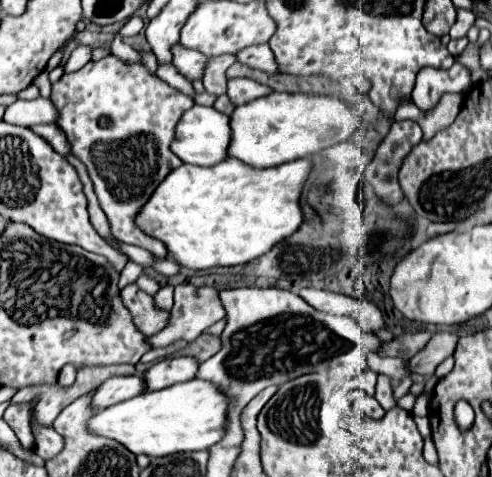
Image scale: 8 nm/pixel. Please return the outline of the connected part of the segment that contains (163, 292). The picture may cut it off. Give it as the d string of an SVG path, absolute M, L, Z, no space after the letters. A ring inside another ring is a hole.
M162 286L162 288L156 292L156 296L154 296L154 298L156 298L156 304L158 304L160 308L164 308L164 310L171 310L173 306L173 294L173 286Z

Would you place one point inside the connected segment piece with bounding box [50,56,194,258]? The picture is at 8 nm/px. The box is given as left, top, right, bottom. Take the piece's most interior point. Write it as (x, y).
(118, 118)

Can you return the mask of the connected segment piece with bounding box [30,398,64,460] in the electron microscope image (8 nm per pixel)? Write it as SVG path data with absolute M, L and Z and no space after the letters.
M38 398L32 400L32 418L30 418L30 426L32 426L32 434L34 434L34 452L40 458L50 460L60 452L60 448L64 446L64 440L62 440L62 436L58 436L58 432L54 428L36 424L36 420L34 420L36 404L38 404Z

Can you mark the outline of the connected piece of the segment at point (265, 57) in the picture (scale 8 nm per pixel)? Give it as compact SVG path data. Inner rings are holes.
M268 44L248 46L242 52L236 52L236 60L250 68L260 68L260 70L276 74L276 62L274 62L274 56L272 56L272 50L268 48Z

